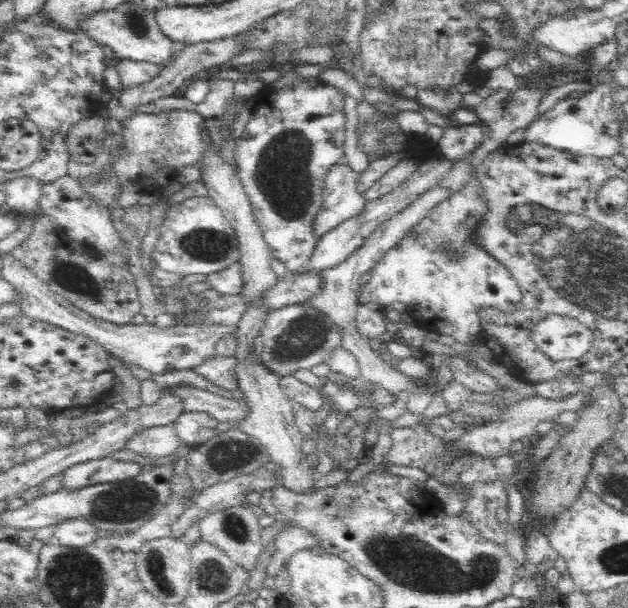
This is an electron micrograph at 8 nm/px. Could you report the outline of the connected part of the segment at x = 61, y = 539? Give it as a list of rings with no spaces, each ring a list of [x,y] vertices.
[[[66,519],[54,527],[54,541],[60,546],[82,548],[97,539],[97,527],[85,519]]]

